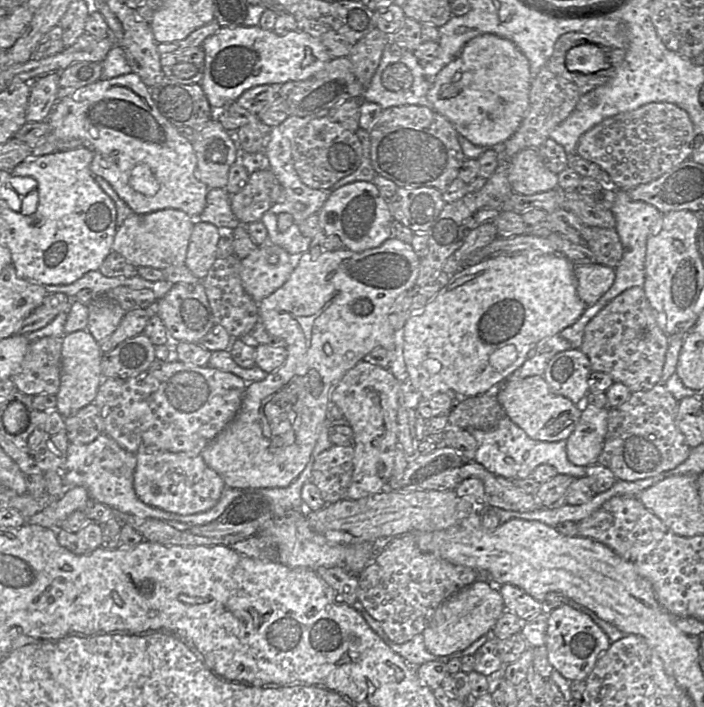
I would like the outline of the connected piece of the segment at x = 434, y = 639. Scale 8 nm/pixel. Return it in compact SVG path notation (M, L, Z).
M490 582L472 583L446 599L423 631L425 647L435 656L447 656L469 647L482 636L491 636L496 622L506 610L499 589Z

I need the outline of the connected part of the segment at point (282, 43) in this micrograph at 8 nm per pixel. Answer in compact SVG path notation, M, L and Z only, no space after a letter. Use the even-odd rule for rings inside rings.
M257 26L220 27L202 44L205 53L205 71L201 82L203 91L214 108L224 108L235 102L246 90L259 85L284 84L289 81L302 81L321 70L332 57L325 46L316 38L300 30L278 35L273 29L265 30Z

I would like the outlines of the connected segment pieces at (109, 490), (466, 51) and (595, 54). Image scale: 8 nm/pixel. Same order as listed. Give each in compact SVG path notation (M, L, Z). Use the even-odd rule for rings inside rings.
M102 433L89 444L77 445L69 443L64 470L61 474L65 489L83 486L87 489L92 501L105 504L121 513L134 515L138 518L176 521L194 526L205 525L216 520L233 500L243 492L241 489L226 487L216 505L205 512L190 515L166 512L143 503L136 495L133 486L136 464L135 453L123 449L110 436Z
M483 34L471 39L460 54L436 76L427 92L433 110L444 116L472 144L492 148L503 145L519 128L529 109L532 77L529 61L511 41L493 34Z
M585 44L571 48L566 54L569 71L582 74L608 69L610 65L606 52L595 44Z

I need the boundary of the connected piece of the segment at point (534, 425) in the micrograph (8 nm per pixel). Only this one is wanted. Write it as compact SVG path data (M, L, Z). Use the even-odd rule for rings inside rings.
M510 376L494 390L506 415L531 439L542 442L567 440L579 423L582 407L554 393L543 376L516 378Z

